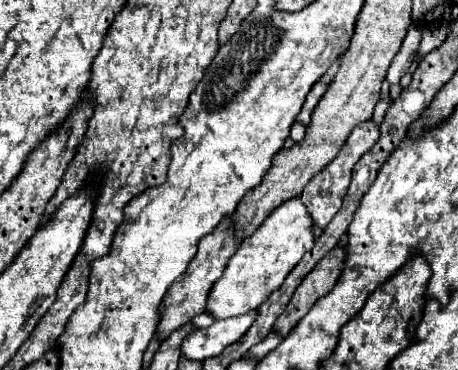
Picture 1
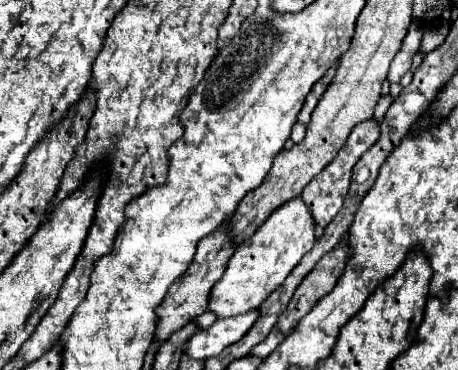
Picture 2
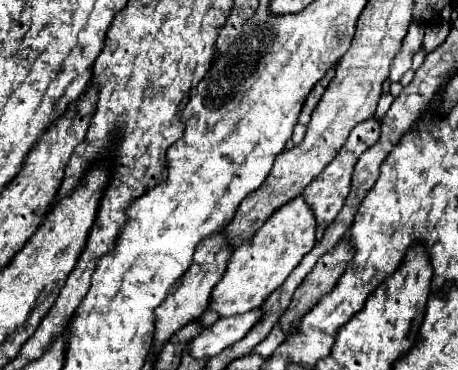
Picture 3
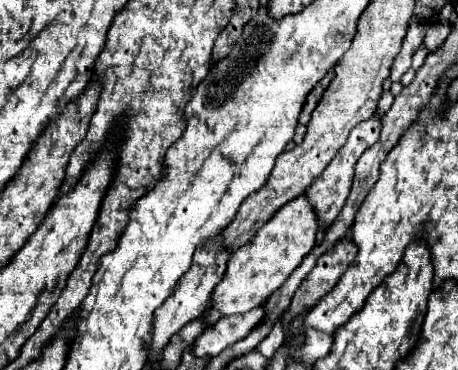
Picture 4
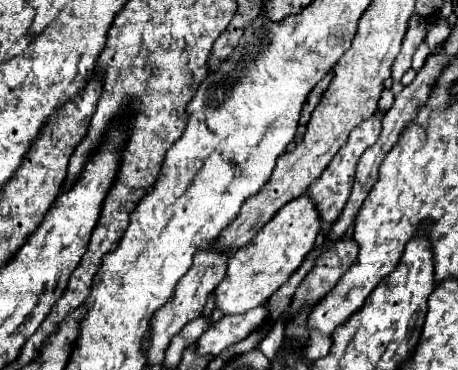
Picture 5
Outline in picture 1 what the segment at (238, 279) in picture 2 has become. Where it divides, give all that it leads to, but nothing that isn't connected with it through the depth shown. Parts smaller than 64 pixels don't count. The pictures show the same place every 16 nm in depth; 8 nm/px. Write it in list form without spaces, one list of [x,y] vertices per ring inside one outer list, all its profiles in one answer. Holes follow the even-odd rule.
[[[298,198],[280,204],[250,238],[244,238],[238,252],[230,258],[222,278],[214,282],[204,312],[212,314],[214,320],[224,320],[256,310],[274,290],[282,286],[288,272],[300,262],[312,244],[312,218],[306,206]]]

